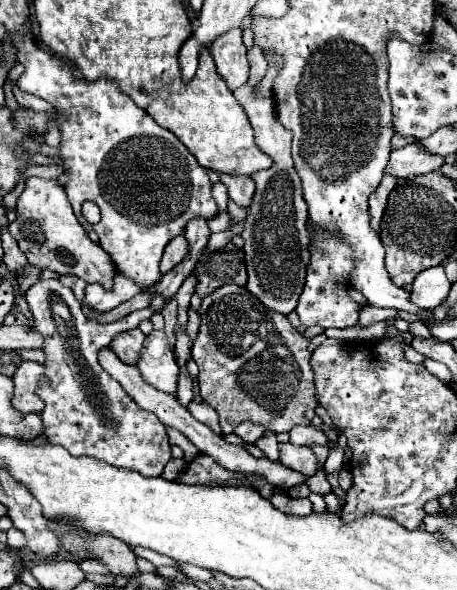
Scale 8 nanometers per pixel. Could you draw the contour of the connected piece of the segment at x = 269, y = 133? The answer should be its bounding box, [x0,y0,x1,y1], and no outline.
[233,84,311,316]

